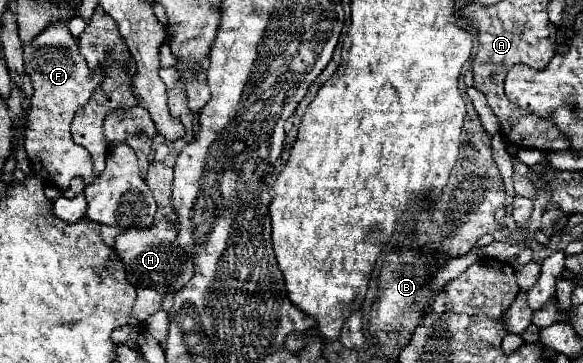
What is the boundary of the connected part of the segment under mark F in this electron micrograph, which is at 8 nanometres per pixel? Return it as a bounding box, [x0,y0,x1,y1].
[23,23,103,187]

